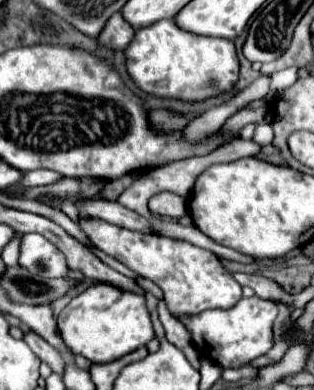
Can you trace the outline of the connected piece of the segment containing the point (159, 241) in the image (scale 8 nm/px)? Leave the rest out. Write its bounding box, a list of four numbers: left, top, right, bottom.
[79,218,241,318]

